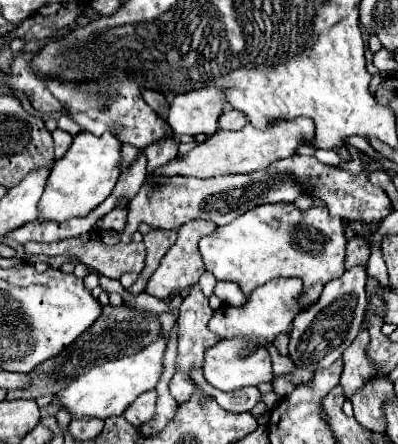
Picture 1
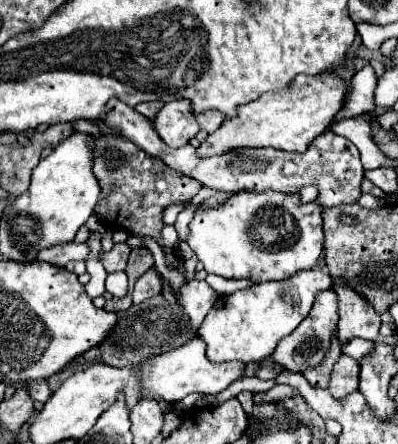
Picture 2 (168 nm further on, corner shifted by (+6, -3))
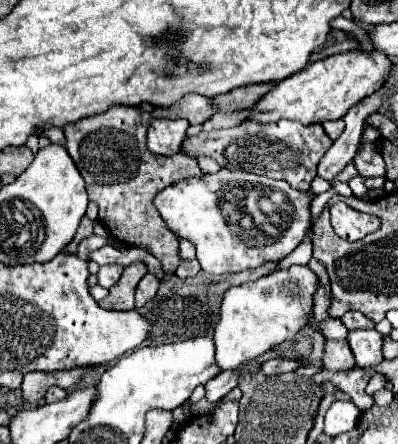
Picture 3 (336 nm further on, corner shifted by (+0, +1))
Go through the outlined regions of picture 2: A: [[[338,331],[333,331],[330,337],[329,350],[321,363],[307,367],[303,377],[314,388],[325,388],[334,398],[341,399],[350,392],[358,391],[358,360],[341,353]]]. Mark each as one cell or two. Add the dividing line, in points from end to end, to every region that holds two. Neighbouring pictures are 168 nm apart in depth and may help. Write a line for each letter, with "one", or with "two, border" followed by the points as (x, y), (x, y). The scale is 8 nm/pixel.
A: two, border (341, 353), (329, 370), (328, 388)

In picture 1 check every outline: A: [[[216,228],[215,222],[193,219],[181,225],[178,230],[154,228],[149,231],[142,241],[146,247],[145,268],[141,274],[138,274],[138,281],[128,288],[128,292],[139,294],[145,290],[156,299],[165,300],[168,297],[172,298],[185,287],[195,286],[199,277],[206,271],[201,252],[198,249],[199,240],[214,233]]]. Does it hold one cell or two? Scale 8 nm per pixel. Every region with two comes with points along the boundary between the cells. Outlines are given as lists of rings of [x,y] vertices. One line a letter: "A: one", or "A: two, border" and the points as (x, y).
A: two, border (178, 230), (174, 242), (160, 259), (155, 270), (145, 283), (145, 289)

